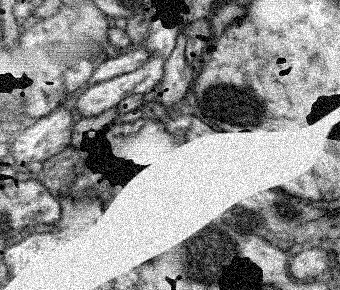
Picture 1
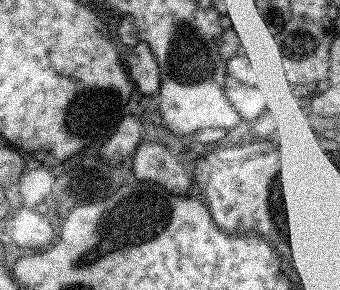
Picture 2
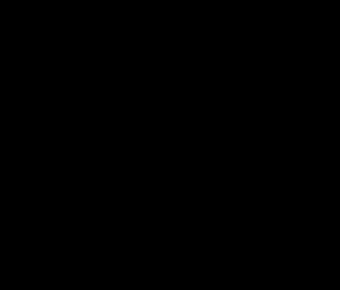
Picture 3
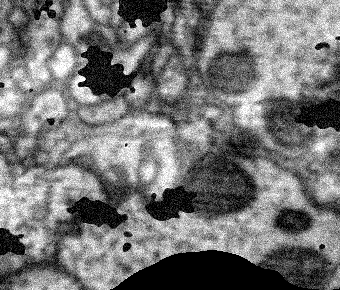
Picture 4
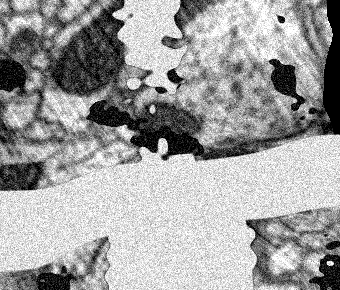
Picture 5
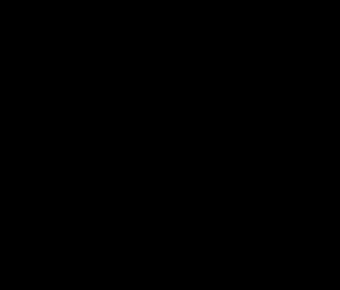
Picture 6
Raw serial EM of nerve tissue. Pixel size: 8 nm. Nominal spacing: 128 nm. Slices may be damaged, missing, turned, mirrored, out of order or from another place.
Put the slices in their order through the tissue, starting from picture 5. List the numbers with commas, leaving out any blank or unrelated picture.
5, 2, 1, 4

